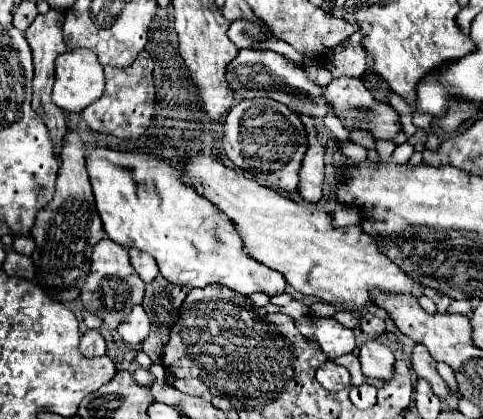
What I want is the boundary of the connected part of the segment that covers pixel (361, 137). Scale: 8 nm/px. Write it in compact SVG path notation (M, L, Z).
M354 128L348 132L348 140L364 146L364 148L374 148L374 136L368 132L368 130L360 130L360 128Z

